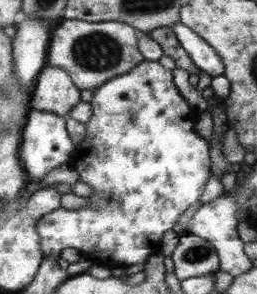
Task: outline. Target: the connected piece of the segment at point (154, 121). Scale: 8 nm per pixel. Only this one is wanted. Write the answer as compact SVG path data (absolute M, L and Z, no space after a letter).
M143 61L139 66L135 66L128 74L119 75L103 83L101 87L93 90L92 95L92 115L91 120L85 124L86 136L85 139L77 145L77 155L73 155L73 168L80 175L80 180L93 188L94 194L89 197L91 204L83 206L78 210L67 210L60 208L55 211L45 214L39 223L37 230L40 234L41 248L45 258L59 259L62 250L73 248L79 250L81 255L86 255L87 259L94 263L101 263L110 267L135 265L137 263L147 263L151 255L160 253L160 241L163 234L169 231L174 225L179 216L192 204L195 203L201 195L201 190L205 187L205 182L211 175L211 164L209 161L209 145L195 133L195 121L197 121L197 113L187 105L187 101L179 95L177 87L173 85L173 75L171 70L165 68L163 64L151 61Z

